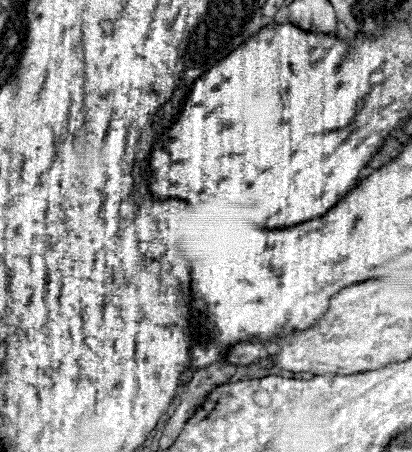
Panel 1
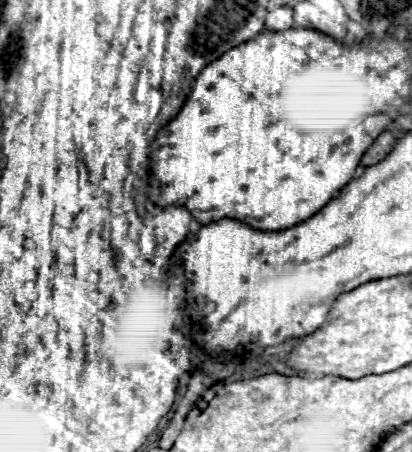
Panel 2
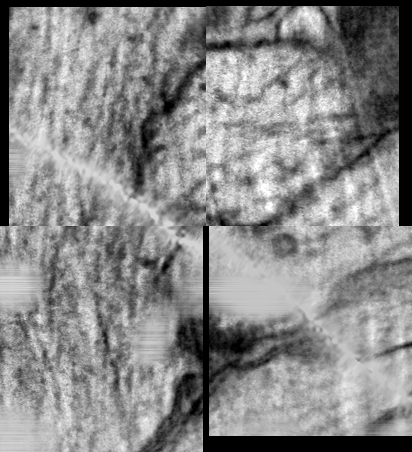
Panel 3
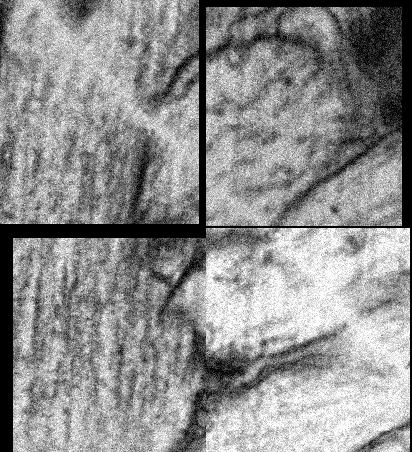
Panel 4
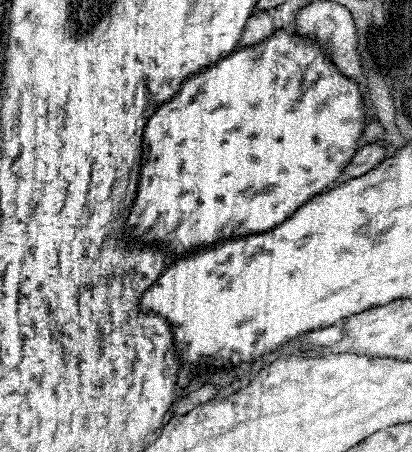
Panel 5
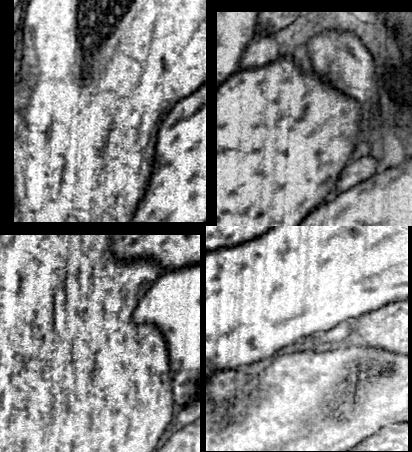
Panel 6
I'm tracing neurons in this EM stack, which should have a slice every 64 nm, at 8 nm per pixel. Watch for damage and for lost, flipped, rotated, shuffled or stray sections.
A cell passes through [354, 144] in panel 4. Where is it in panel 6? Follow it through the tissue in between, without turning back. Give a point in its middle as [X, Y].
[356, 172]

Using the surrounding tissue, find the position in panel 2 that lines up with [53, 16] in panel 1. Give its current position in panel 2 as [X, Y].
[53, 20]

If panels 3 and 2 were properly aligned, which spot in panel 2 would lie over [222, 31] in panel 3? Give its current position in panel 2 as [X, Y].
[240, 28]

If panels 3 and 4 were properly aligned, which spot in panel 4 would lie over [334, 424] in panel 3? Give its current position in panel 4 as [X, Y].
[329, 445]

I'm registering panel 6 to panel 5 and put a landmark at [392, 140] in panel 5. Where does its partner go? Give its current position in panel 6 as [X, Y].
[392, 148]

